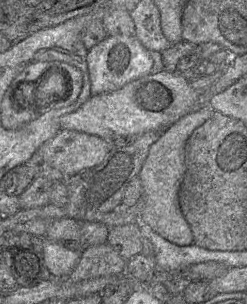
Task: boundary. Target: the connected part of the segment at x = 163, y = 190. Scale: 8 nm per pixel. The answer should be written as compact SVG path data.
M204 105L165 129L160 138L150 146L138 174L143 200L141 224L178 246L189 246L194 242L191 228L179 203L179 189L185 173L185 146L193 131L204 124L212 113L213 110L208 105Z

